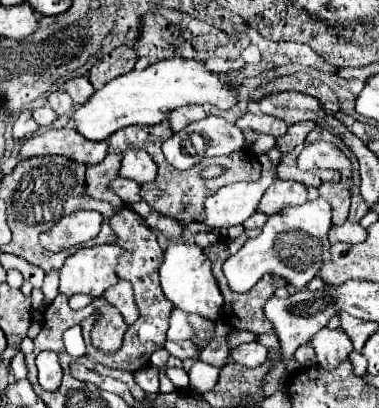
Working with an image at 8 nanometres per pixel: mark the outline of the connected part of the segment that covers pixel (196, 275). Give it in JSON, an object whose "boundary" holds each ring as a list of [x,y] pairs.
{"boundary":[[[169,242],[159,274],[161,274],[161,288],[165,296],[175,304],[175,308],[185,310],[187,314],[199,314],[211,322],[215,322],[221,316],[223,296],[211,274],[211,262],[205,258],[203,250],[197,244]]]}

